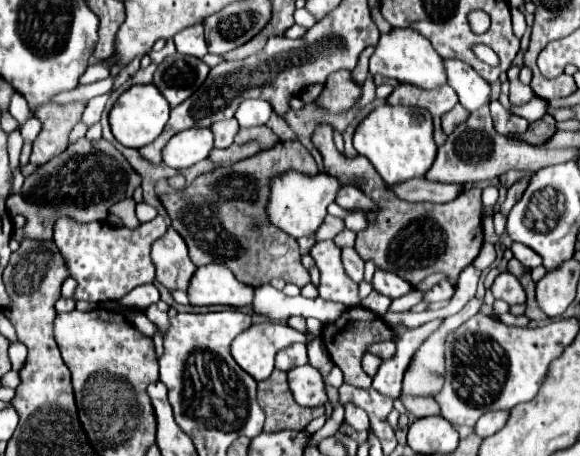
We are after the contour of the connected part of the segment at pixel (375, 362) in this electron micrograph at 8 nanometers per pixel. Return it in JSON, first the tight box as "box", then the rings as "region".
{"box":[362,353,382,377],"region":[[[366,353],[362,358],[362,368],[370,376],[374,377],[382,360],[371,353]]]}

